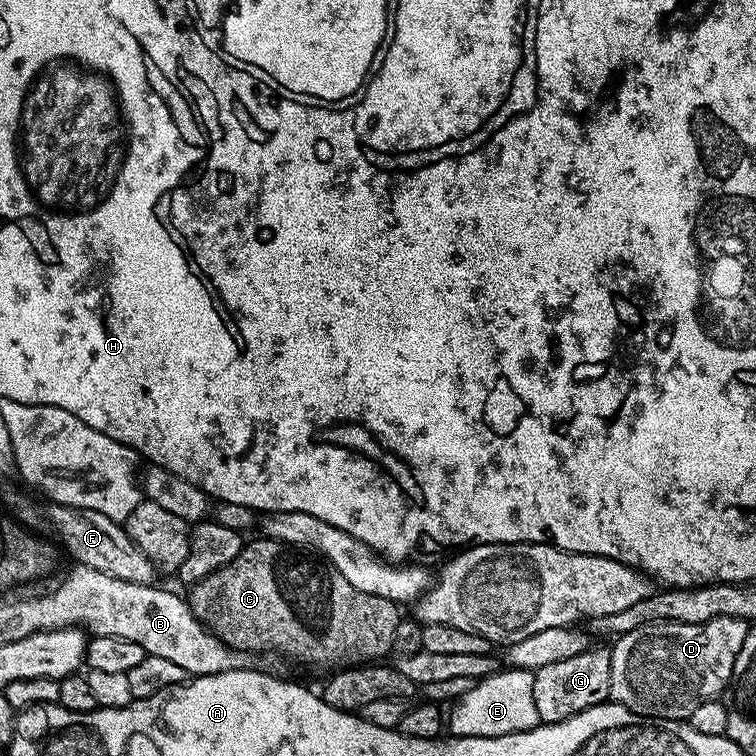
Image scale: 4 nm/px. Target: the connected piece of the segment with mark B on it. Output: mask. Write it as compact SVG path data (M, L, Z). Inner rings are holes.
M76 564L56 589L43 593L46 602L40 606L40 614L44 616L46 612L52 612L54 616L42 620L42 624L54 625L44 626L44 632L79 626L92 636L127 638L130 642L138 642L147 655L166 658L182 666L182 670L186 670L192 678L249 667L249 653L226 646L193 614L183 595L160 587L124 582L122 578L102 574L102 570Z

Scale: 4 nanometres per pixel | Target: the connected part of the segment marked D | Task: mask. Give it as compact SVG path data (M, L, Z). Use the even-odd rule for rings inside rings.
M726 616L701 624L667 620L615 637L610 648L611 699L639 716L687 721L702 702L717 699L727 689L749 627L749 621Z

